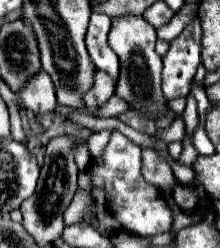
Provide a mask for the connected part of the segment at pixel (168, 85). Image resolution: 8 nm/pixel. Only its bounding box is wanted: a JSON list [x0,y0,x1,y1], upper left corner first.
[163,18,201,100]

